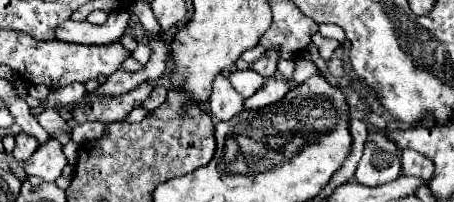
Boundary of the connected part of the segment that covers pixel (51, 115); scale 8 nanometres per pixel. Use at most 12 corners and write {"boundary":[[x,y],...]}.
{"boundary":[[44,109],[36,119],[62,145],[70,127],[56,109]]}

